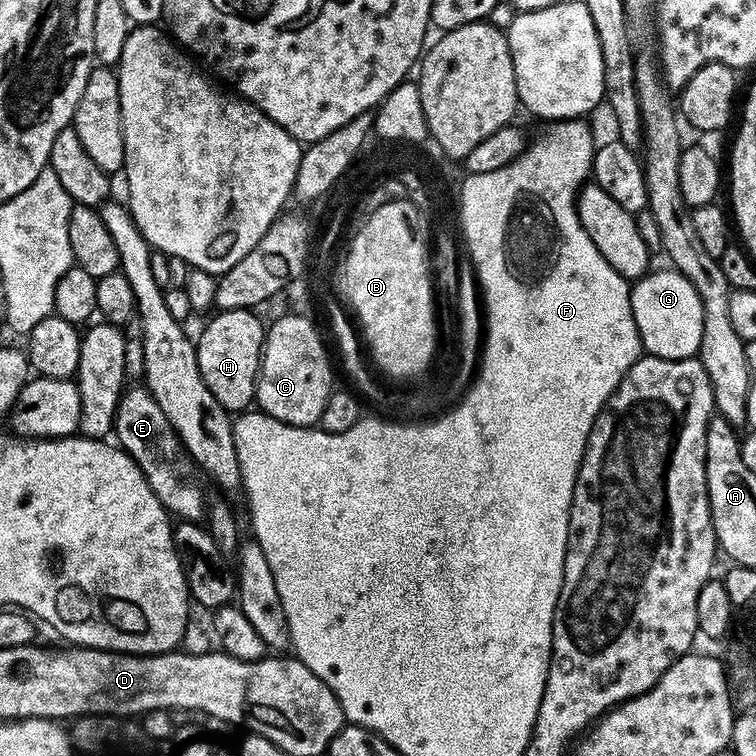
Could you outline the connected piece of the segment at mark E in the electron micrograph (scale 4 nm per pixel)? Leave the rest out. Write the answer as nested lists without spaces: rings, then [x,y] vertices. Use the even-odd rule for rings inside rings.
[[[129,387],[121,396],[116,411],[114,440],[142,470],[150,490],[154,490],[168,513],[184,522],[200,522],[205,519],[206,499],[196,481],[198,472],[192,457],[184,448],[184,443],[176,437],[176,431],[170,426],[166,414],[162,414],[162,406],[154,402],[147,387]]]

